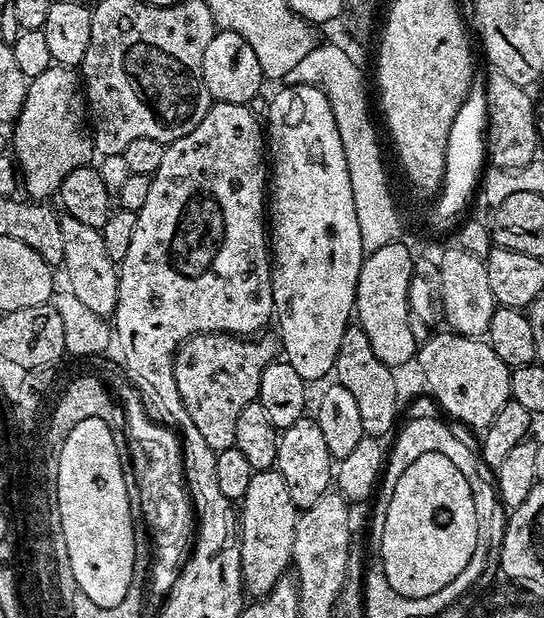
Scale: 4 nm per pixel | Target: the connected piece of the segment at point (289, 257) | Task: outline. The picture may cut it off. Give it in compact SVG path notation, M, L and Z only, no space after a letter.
M290 84L281 87L276 97L272 96L266 117L266 132L270 137L270 255L272 257L272 306L274 324L280 327L280 344L284 347L283 359L287 360L294 371L305 382L320 380L331 373L336 366L338 346L342 346L342 334L354 316L356 306L356 287L358 274L364 265L365 250L362 246L362 234L358 230L358 214L354 214L354 194L350 190L350 170L346 166L346 154L342 150L342 138L338 134L338 126L334 118L334 110L323 88L314 84Z

